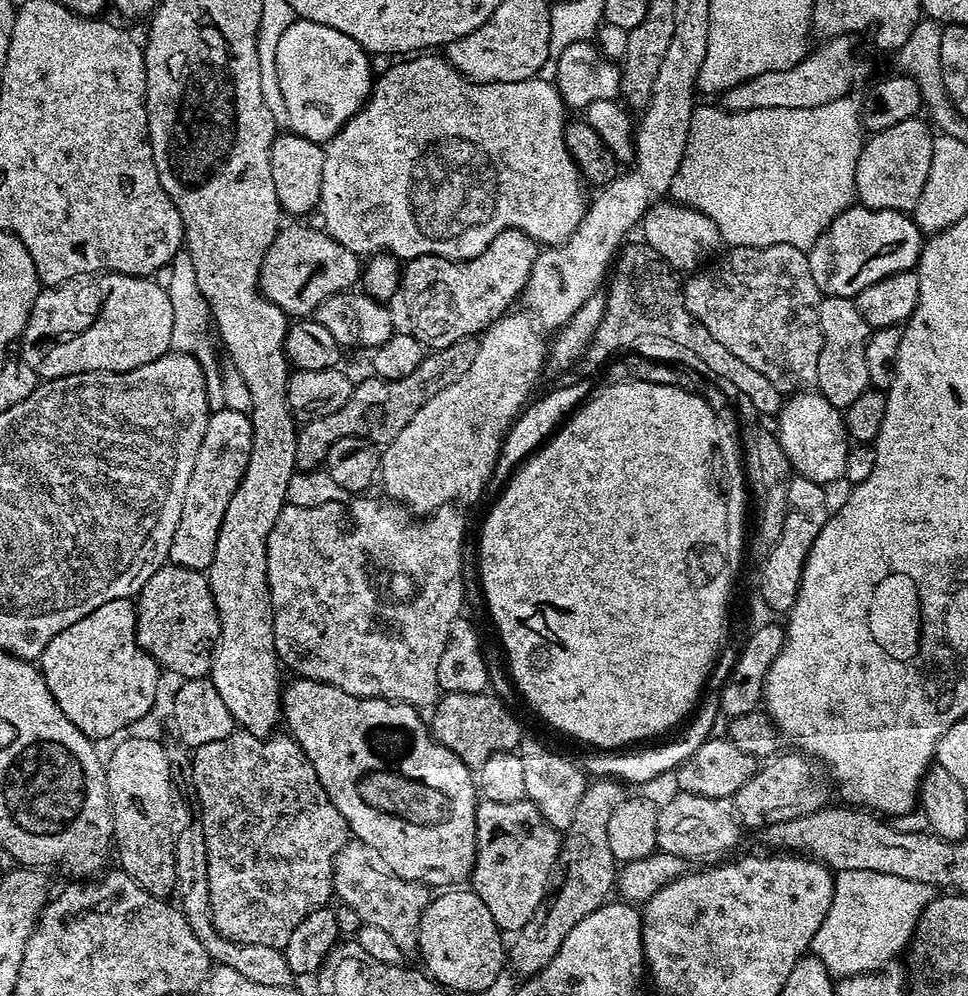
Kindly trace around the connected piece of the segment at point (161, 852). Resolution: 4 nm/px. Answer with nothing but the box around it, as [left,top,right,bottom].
[104,735,176,898]

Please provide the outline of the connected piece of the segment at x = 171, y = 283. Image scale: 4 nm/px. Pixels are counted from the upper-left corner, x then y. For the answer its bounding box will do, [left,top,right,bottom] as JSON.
[166,251,224,405]

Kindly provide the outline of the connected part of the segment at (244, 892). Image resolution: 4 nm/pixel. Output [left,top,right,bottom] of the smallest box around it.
[190,730,350,950]

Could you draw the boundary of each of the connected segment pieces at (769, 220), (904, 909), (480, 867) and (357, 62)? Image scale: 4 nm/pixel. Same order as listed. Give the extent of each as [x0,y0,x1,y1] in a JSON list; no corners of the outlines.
[[671,94,865,250],[810,869,936,978],[470,798,561,931],[276,19,374,145]]

